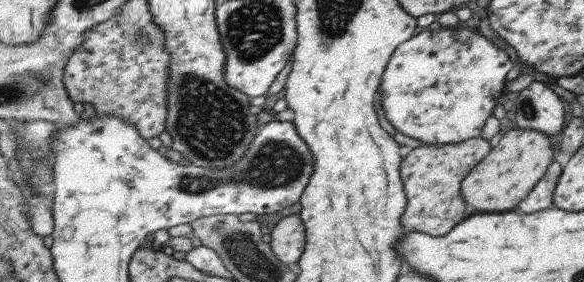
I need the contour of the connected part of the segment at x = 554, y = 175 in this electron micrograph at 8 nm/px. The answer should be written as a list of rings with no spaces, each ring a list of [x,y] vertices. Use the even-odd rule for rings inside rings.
[[[552,162],[544,172],[544,175],[534,184],[534,187],[526,194],[526,197],[516,205],[519,213],[534,213],[553,205],[552,193],[554,191],[559,173],[560,165]]]

